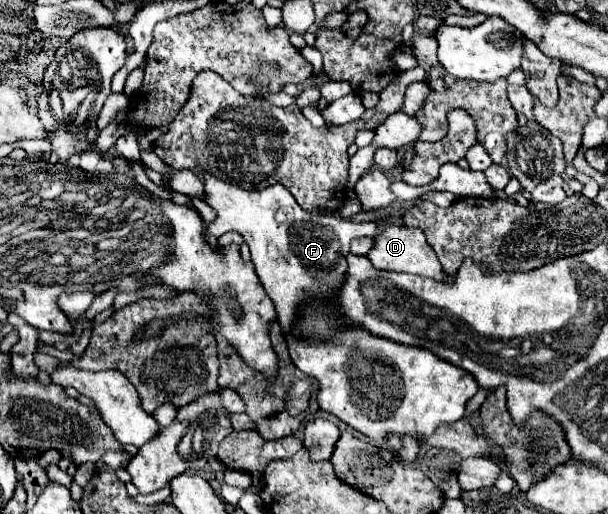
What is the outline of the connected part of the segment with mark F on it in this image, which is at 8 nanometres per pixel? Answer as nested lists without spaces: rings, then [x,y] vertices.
[[[203,173],[201,181],[205,187],[203,201],[217,211],[215,221],[209,223],[207,234],[219,238],[235,231],[247,241],[255,271],[273,299],[277,319],[285,331],[289,331],[301,303],[307,297],[323,297],[329,295],[331,289],[339,287],[347,271],[345,255],[349,253],[351,239],[375,235],[383,223],[353,223],[341,217],[307,213],[283,185],[273,185],[261,191],[245,191],[237,185],[215,179],[209,173]]]

